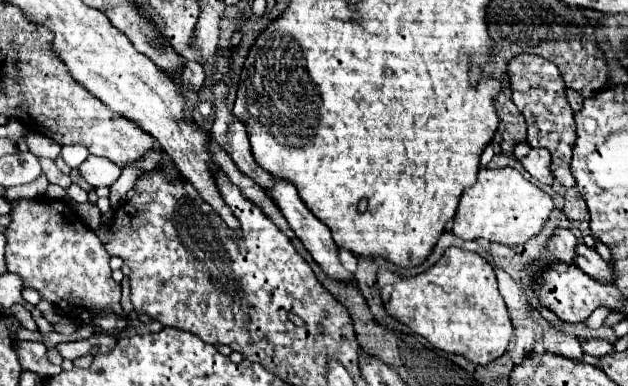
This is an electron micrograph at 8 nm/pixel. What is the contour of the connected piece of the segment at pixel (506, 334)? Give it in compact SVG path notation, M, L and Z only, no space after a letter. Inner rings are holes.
M458 247L448 249L434 267L414 279L380 271L378 287L390 317L426 337L436 349L462 355L476 365L488 365L502 357L514 335L514 325L498 291L494 269L478 253Z

